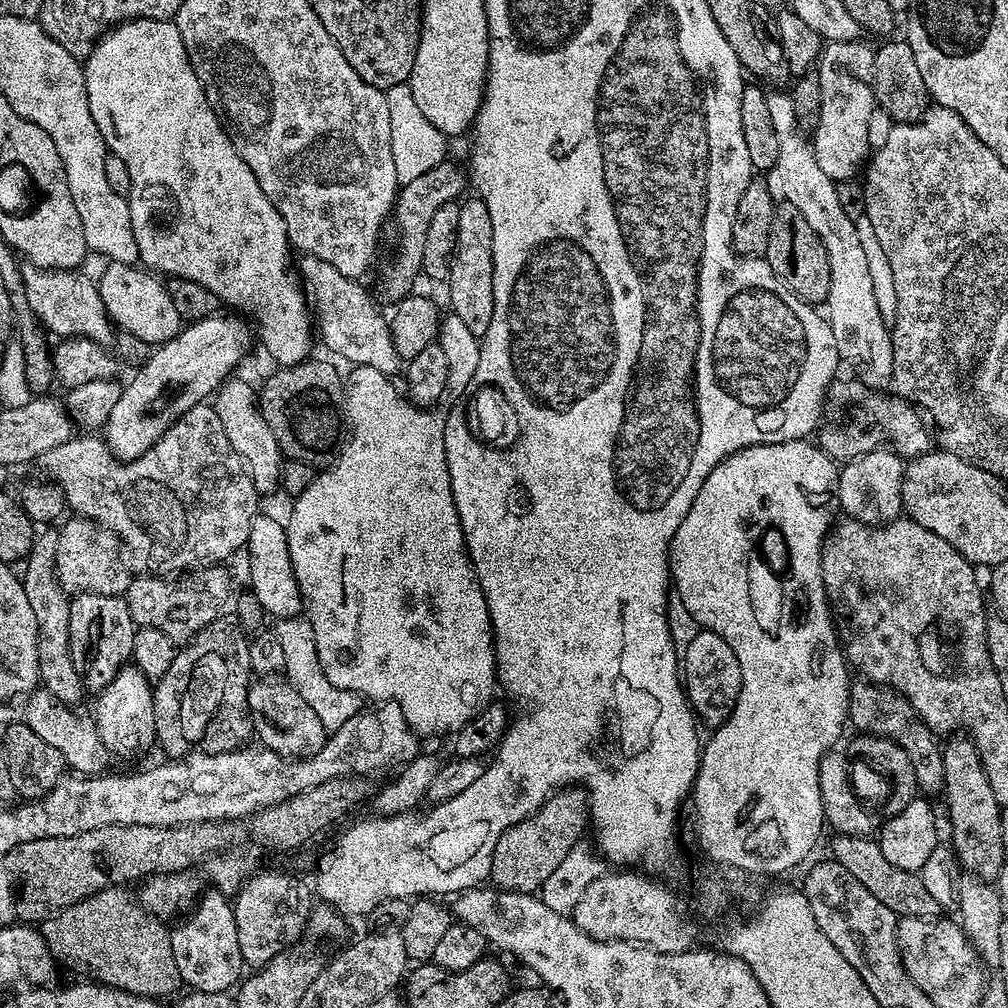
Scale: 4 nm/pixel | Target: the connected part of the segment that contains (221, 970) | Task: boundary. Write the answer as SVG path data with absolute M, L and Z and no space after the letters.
M211 890L204 901L181 922L171 929L170 946L174 950L174 962L178 965L181 981L194 992L228 992L239 985L246 972L242 950L238 947L238 926L234 922L233 901L219 890Z

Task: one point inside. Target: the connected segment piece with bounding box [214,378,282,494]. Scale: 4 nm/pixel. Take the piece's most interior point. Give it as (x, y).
(235, 401)

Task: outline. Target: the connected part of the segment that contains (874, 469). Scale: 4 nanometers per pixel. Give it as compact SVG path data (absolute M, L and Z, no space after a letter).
M881 446L847 461L839 469L836 498L838 508L845 517L860 520L863 524L881 525L901 515L900 491L905 461L891 447Z

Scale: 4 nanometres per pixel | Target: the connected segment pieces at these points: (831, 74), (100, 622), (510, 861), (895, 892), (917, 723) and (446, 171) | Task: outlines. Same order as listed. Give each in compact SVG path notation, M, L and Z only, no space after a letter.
M829 41L816 64L822 89L822 108L812 136L818 166L837 182L853 179L869 159L870 115L876 107L872 82L875 76L875 51L863 41Z
M78 592L69 599L69 610L70 658L85 689L89 693L98 694L110 686L117 672L131 661L138 625L132 621L128 601L124 596Z
M569 786L552 793L538 811L520 824L510 826L498 838L492 855L491 883L505 892L539 893L540 887L554 874L562 858L585 839L584 827L590 824L588 792L579 786Z
M836 834L831 838L833 839L831 859L846 866L846 870L850 870L850 874L854 874L854 878L858 878L858 882L862 882L862 886L866 886L866 890L870 890L870 894L874 894L874 898L878 898L878 902L882 902L882 906L890 906L894 910L898 910L901 917L936 918L941 915L942 910L938 906L938 902L934 902L934 897L926 891L926 886L922 886L919 875L915 872L898 870L898 866L893 866L886 859L886 854L882 854L879 843L872 836Z
M867 682L853 683L850 687L850 698L848 699L848 719L851 727L856 727L855 731L860 734L870 736L885 736L887 740L893 740L902 750L906 750L906 755L910 757L910 762L914 766L914 778L917 789L921 793L944 791L944 771L942 762L944 753L942 744L937 733L928 729L926 722L922 722L920 715L910 706L910 702L900 692L895 692L882 684L870 684Z
M445 160L434 166L427 173L423 173L420 177L414 178L413 181L401 185L400 191L397 193L396 203L393 207L394 224L396 220L396 228L398 234L398 250L394 256L394 260L383 270L380 280L375 288L379 299L389 306L395 305L401 300L405 300L413 291L413 284L416 276L419 277L423 269L422 255L426 246L427 231L430 230L431 219L442 208L442 206L457 201L458 197L467 189L468 179L465 169Z

